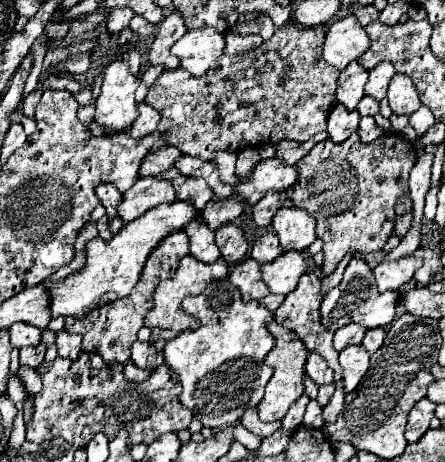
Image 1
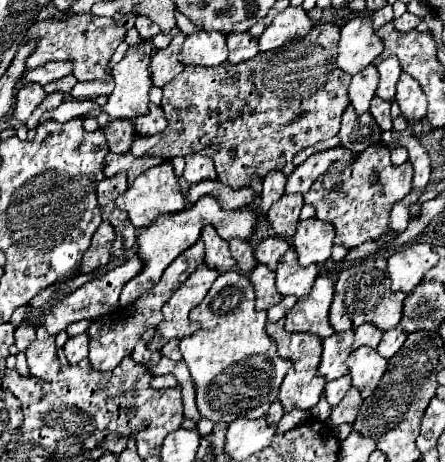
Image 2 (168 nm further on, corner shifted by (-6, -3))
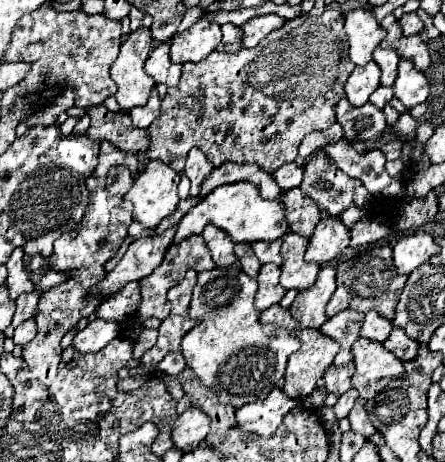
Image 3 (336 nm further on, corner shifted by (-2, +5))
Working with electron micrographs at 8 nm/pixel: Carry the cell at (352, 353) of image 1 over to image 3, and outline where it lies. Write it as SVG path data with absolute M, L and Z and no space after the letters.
M358 338L352 344L352 356L356 364L352 386L360 392L360 398L364 400L382 392L390 380L400 378L404 372L402 362L380 342Z

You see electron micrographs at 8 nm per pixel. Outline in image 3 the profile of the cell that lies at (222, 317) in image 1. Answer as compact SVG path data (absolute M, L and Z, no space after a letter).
M238 262L228 268L200 272L190 302L190 314L196 316L200 324L182 338L186 364L200 382L218 396L220 404L230 404L234 408L266 398L284 376L288 356L300 348L296 336L258 322L260 312L254 308L256 290L256 280L242 272Z

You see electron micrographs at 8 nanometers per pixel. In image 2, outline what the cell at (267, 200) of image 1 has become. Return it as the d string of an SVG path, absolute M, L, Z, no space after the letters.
M284 194L280 200L276 200L272 204L272 208L268 210L268 222L272 224L272 228L276 230L276 234L284 236L284 238L292 238L294 236L294 228L300 222L300 210L304 206L302 196L290 196Z

